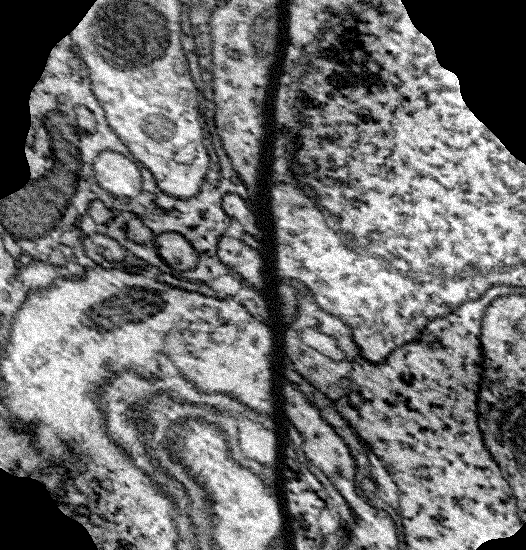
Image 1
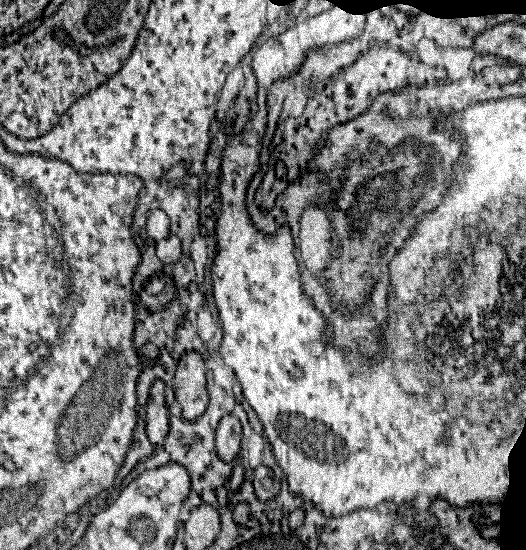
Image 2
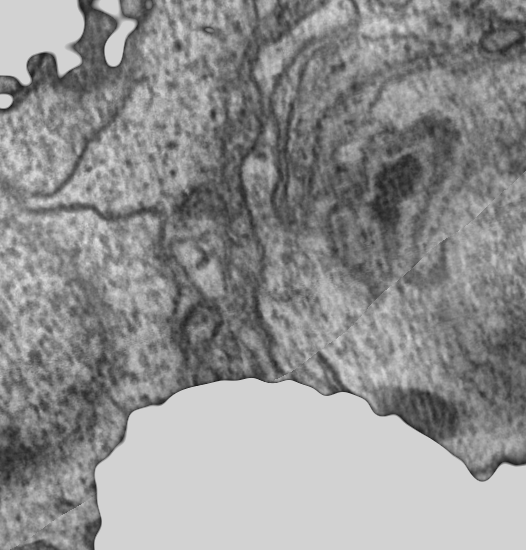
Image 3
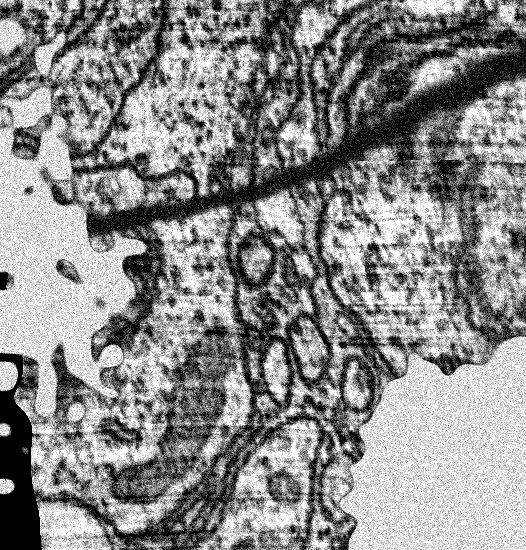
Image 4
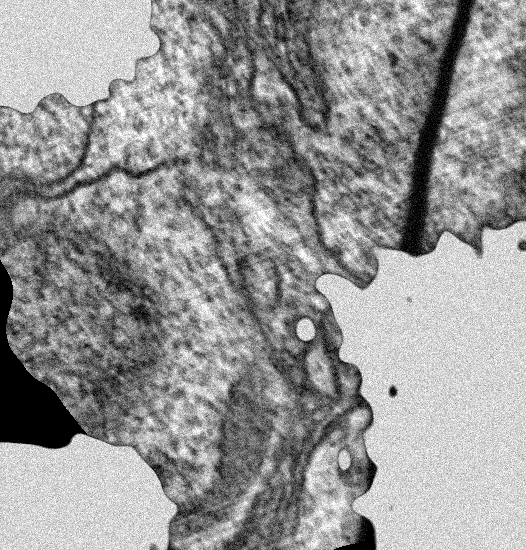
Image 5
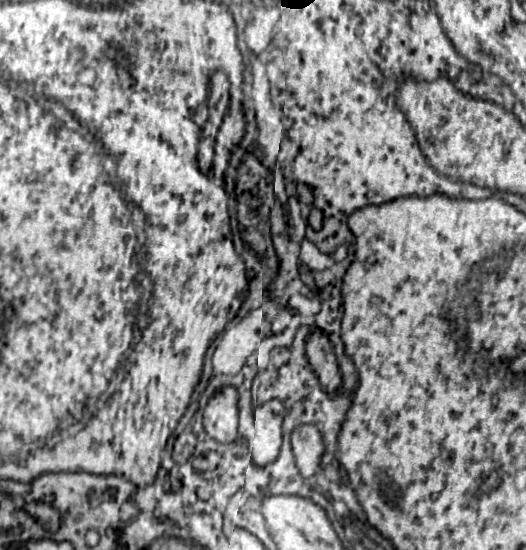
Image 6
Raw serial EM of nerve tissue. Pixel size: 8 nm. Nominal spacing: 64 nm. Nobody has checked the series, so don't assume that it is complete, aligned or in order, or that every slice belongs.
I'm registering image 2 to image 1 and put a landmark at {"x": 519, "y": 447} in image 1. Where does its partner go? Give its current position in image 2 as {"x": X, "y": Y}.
{"x": 119, "y": 20}

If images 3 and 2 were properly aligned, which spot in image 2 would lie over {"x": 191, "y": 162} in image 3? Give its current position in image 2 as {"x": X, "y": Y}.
{"x": 174, "y": 136}

